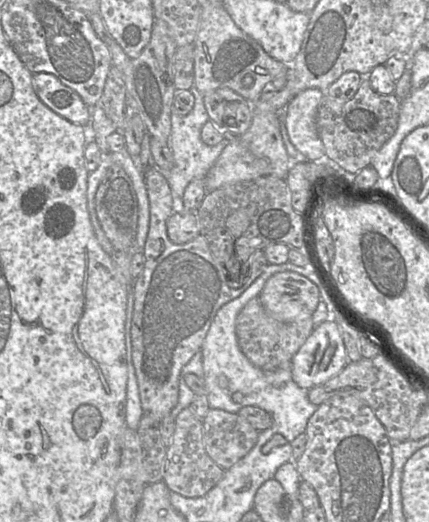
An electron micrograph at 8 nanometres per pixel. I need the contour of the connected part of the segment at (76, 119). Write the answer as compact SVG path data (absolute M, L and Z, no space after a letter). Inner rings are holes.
M46 72L34 73L32 84L38 98L56 114L79 126L90 125L91 108L56 76Z

